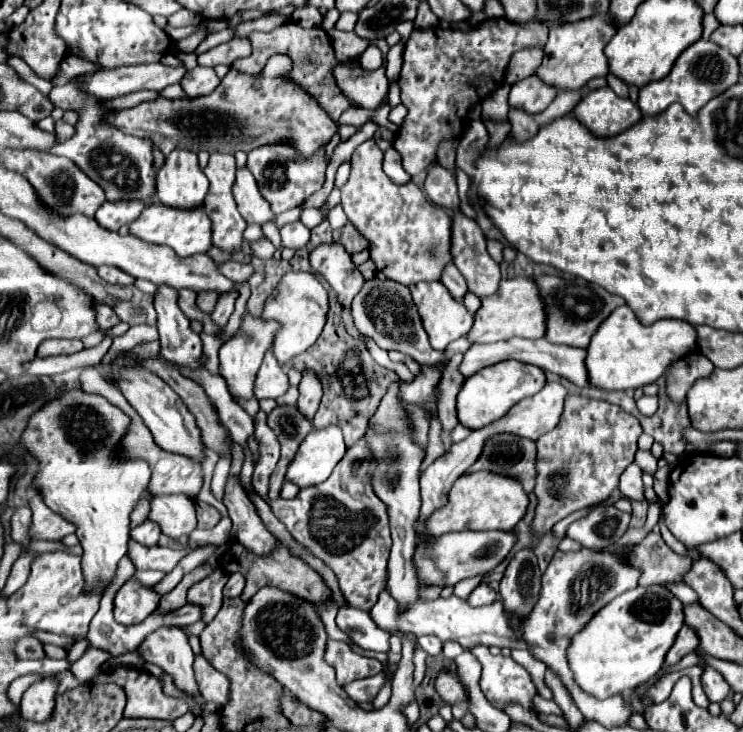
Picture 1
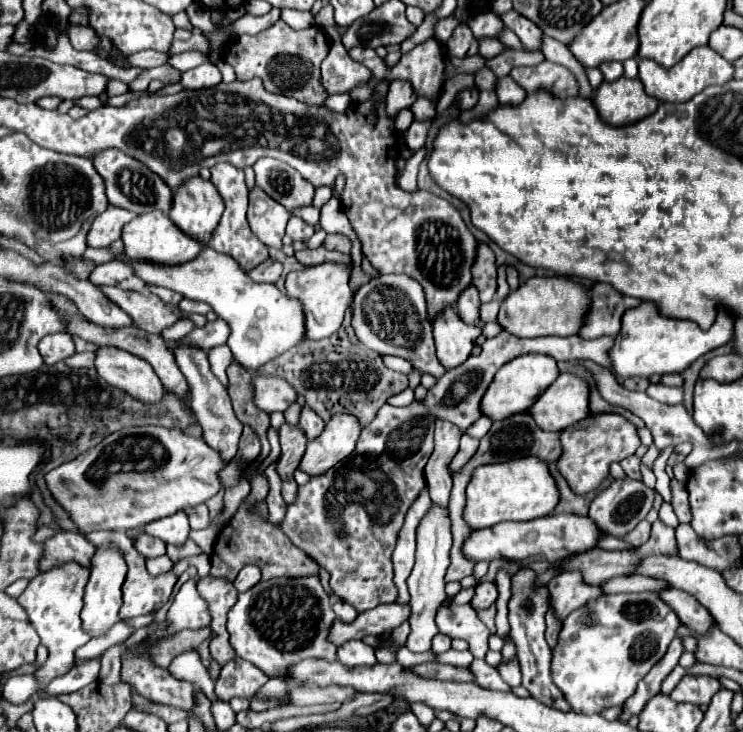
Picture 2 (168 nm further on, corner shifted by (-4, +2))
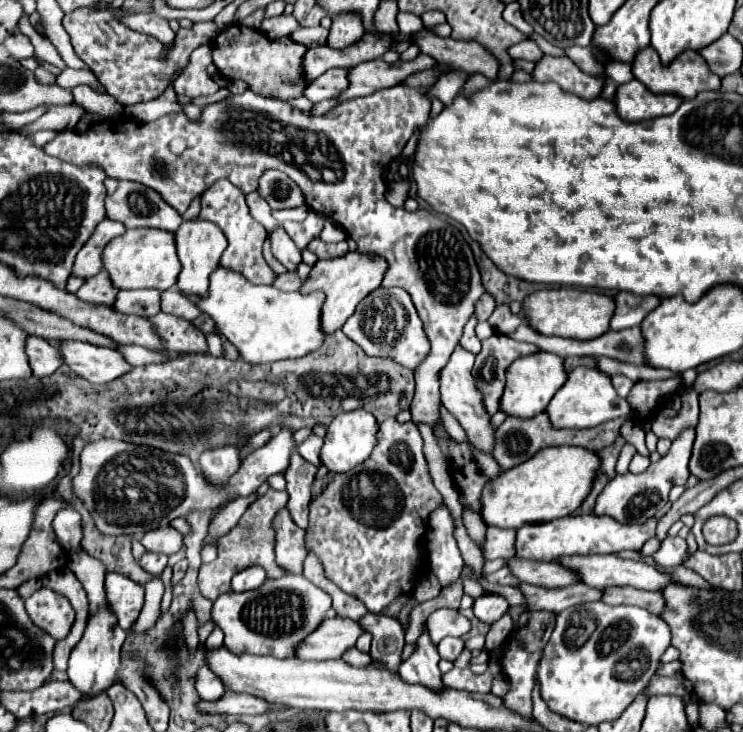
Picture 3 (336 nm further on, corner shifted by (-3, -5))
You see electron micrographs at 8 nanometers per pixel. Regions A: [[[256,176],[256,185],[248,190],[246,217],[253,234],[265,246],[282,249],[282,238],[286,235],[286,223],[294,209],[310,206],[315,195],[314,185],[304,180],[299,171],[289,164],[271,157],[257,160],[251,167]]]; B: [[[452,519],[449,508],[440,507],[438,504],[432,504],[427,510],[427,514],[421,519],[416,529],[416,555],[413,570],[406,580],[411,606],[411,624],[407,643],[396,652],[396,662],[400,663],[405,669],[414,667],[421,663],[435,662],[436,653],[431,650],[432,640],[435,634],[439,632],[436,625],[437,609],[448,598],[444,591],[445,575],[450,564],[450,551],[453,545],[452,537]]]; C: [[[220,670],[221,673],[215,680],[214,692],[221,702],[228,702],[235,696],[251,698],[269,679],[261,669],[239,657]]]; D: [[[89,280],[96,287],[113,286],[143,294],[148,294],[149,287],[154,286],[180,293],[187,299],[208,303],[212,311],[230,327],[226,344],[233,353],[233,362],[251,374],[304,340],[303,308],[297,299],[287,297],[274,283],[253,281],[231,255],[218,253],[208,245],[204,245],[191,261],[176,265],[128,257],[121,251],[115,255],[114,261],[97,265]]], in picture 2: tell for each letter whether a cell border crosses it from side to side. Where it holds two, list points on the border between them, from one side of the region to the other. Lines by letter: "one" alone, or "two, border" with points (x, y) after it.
A: two, border (256, 185), (274, 200), (291, 212)
B: two, border (406, 645), (413, 652), (422, 652), (430, 649)
C: one
D: two, border (115, 260), (126, 262), (148, 287)

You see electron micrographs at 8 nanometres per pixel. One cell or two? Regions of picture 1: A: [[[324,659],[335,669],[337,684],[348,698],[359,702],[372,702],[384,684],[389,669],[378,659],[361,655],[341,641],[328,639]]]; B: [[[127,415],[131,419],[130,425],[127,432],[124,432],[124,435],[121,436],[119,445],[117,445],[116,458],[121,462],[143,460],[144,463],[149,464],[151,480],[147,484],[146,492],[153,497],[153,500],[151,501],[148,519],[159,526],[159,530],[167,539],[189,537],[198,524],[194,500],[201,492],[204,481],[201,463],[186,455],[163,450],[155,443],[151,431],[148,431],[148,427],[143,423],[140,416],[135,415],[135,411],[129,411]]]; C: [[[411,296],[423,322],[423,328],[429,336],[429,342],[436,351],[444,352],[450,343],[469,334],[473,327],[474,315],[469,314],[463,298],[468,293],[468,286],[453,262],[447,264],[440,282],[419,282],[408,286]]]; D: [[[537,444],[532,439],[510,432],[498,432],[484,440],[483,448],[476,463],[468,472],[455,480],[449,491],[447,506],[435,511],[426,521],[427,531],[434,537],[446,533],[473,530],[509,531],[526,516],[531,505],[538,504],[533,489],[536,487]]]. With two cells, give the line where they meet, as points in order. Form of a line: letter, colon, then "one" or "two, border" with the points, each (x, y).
A: two, border (385, 669), (371, 676), (356, 678), (342, 686)
B: two, border (153, 498), (160, 494), (181, 493), (193, 500)
C: two, border (439, 282), (456, 300), (462, 302)
D: two, border (468, 472), (484, 469), (518, 478), (529, 498)

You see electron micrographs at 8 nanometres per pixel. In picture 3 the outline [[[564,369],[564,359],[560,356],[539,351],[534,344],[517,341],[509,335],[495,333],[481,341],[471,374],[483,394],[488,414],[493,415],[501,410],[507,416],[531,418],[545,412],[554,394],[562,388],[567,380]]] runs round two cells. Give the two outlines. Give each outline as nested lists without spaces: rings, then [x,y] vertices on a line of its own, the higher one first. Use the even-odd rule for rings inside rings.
[[[501,333],[492,334],[481,341],[479,354],[475,354],[475,364],[471,374],[476,381],[479,392],[483,394],[483,403],[488,414],[496,414],[503,396],[506,372],[522,356],[535,355],[537,346],[517,341]]]
[[[539,351],[535,355],[517,358],[506,372],[499,410],[507,416],[517,416],[517,418],[531,418],[545,412],[554,394],[567,380],[564,369],[564,359],[551,352]]]

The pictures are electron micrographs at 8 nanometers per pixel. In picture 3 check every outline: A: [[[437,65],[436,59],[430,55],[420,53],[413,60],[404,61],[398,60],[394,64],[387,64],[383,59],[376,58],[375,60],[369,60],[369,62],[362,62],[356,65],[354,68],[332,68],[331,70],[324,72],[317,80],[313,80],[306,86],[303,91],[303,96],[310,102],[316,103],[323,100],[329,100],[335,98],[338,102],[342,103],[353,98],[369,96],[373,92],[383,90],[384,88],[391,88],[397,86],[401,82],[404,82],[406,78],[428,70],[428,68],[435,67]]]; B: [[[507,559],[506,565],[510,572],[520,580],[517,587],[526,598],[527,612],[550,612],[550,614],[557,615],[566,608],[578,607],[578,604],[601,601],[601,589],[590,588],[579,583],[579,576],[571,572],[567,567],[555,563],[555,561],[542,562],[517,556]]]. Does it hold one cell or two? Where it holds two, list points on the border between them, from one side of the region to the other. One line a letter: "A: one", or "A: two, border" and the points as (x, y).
A: two, border (348, 69), (347, 85), (335, 99)
B: two, border (520, 583), (532, 583), (543, 587), (559, 587), (578, 583)

